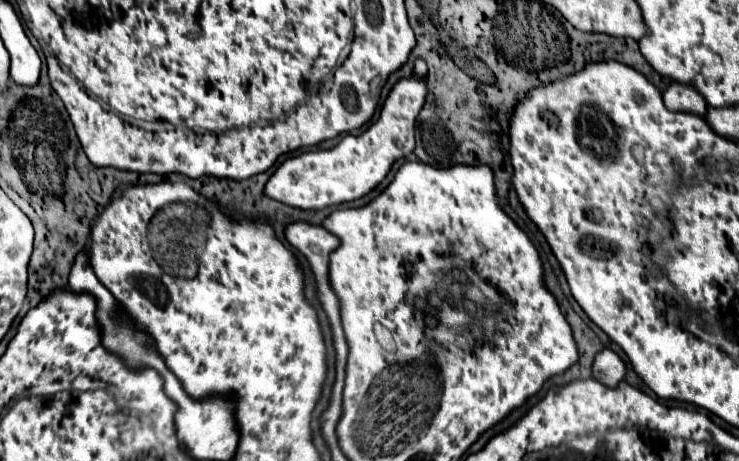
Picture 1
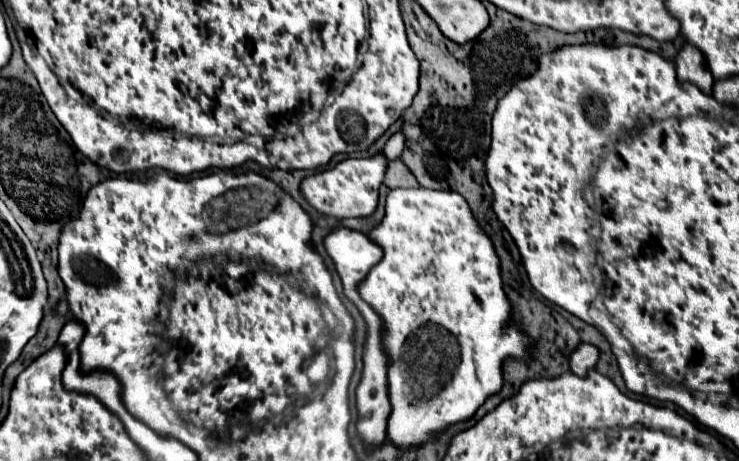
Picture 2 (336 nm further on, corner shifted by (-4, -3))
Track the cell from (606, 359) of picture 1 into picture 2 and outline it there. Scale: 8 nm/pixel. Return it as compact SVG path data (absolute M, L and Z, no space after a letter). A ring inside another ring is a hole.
M580 343L580 347L576 347L576 353L572 353L570 361L570 371L578 377L586 377L586 371L592 369L598 361L598 349L594 345L588 343Z

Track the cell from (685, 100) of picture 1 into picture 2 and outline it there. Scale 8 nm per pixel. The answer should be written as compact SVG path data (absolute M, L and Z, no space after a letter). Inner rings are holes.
M684 45L682 51L674 59L674 65L676 65L676 73L678 73L680 81L694 83L704 93L710 95L712 85L714 85L714 77L710 73L708 63L706 63L704 55L700 53L700 49L696 49L692 45Z

